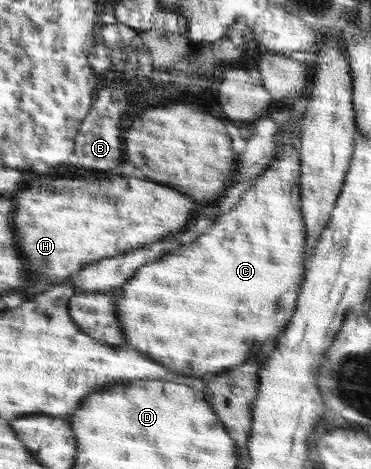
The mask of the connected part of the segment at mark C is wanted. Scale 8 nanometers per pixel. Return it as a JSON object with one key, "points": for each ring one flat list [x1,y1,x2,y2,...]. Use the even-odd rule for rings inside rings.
{"points":[[294,103,292,106,288,119,272,116,279,133,275,158,236,206,216,217,207,231,192,243,142,265,120,289,114,288,126,346,135,347,142,355,176,373,210,378,248,361,260,353,264,343,269,339,279,339,287,328,297,306,310,250,306,245,300,207,299,152,293,144,295,129,292,124,299,116,299,106]]}

